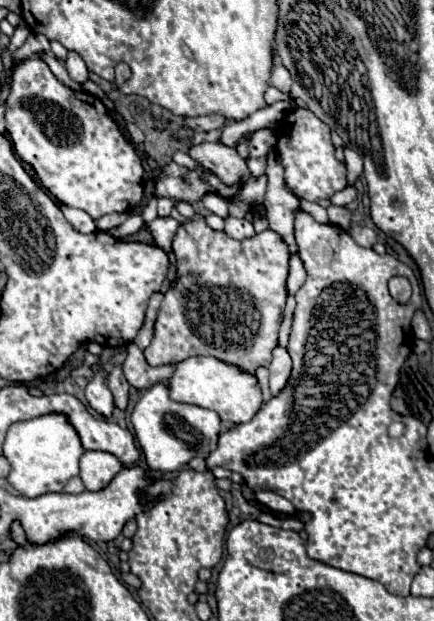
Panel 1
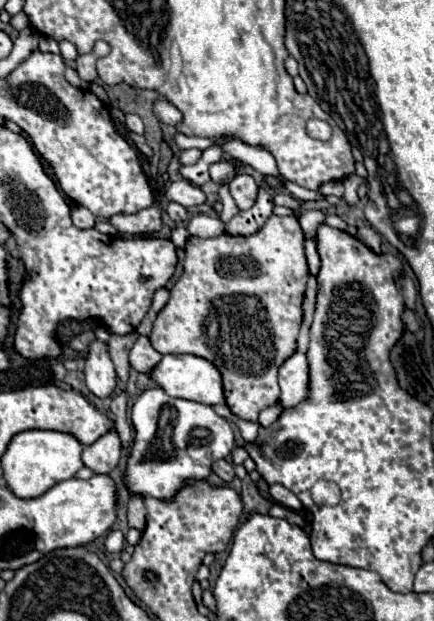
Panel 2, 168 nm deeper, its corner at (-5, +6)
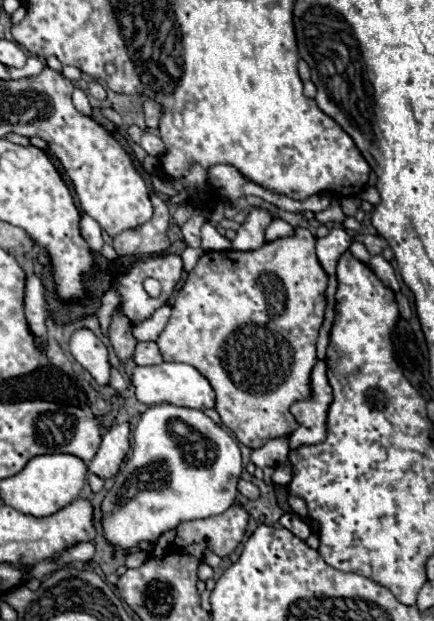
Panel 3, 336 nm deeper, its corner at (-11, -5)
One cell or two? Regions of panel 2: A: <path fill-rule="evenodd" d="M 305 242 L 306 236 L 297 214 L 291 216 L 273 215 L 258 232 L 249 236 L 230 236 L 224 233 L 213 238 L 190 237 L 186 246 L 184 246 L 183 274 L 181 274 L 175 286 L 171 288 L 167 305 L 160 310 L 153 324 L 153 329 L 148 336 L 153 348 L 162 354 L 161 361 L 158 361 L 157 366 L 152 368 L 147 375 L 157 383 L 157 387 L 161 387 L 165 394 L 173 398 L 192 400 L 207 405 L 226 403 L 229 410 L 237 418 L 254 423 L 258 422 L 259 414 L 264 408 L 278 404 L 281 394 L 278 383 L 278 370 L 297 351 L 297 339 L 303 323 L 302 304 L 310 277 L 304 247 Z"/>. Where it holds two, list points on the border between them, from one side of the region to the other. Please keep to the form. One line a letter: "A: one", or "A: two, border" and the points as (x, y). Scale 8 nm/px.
A: two, border (162, 355), (167, 353), (191, 353), (204, 357), (220, 373), (222, 396), (225, 402)

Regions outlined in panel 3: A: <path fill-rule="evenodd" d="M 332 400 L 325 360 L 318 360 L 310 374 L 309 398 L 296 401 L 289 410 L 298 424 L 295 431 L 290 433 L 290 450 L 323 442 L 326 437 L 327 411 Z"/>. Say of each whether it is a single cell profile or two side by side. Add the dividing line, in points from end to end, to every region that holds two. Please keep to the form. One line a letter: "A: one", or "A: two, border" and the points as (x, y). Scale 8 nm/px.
A: one

